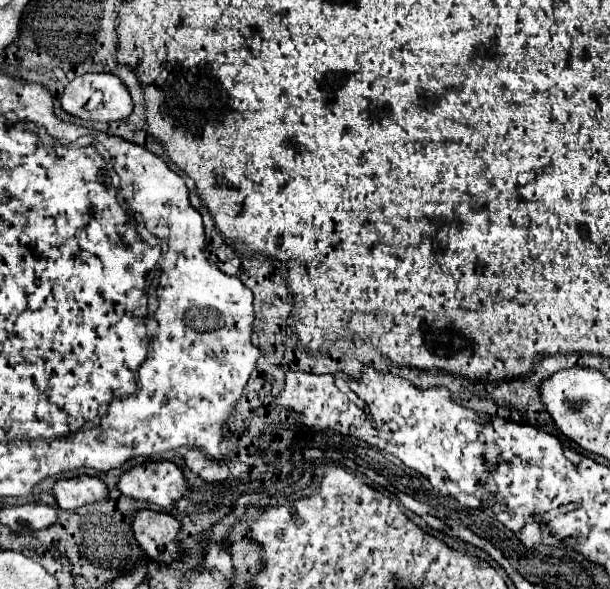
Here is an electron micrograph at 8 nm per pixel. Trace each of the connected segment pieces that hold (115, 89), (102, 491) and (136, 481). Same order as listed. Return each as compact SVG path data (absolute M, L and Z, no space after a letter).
M83 74L81 78L71 80L61 96L61 106L71 116L77 116L83 120L95 120L95 122L123 120L133 112L129 90L123 84L123 80L115 74Z
M79 476L71 480L59 480L53 488L53 496L63 510L75 510L85 504L109 500L109 488L103 480L91 476Z
M173 462L139 464L121 476L117 486L125 496L157 504L163 510L171 510L177 500L191 494L187 478Z

